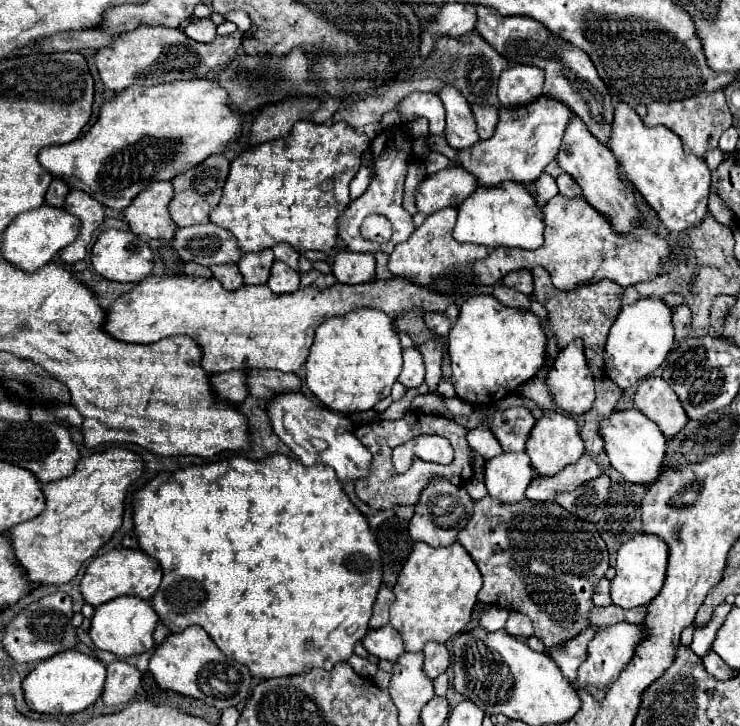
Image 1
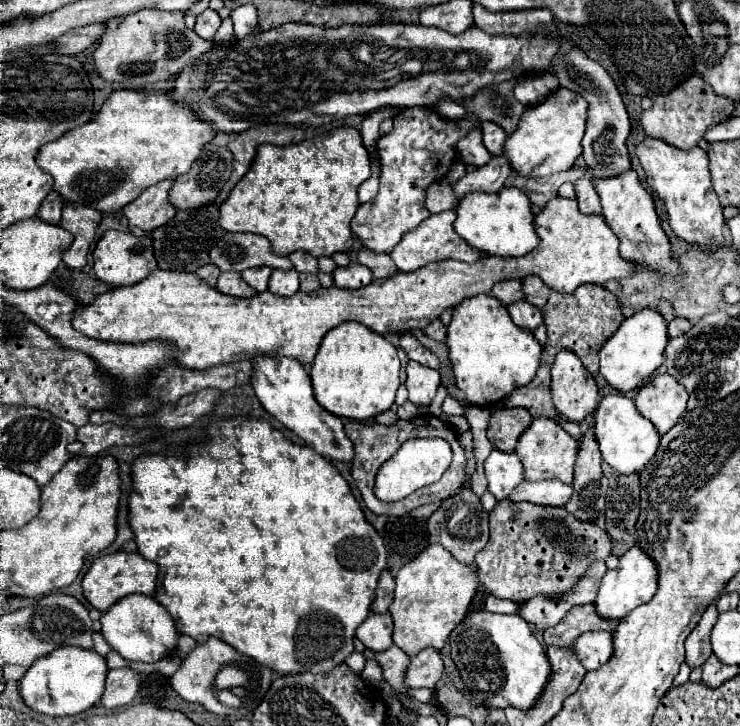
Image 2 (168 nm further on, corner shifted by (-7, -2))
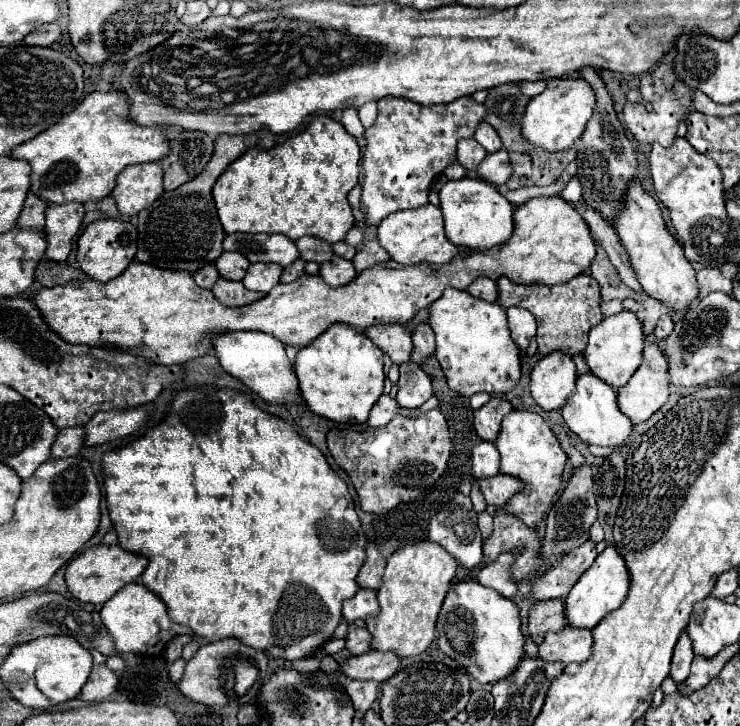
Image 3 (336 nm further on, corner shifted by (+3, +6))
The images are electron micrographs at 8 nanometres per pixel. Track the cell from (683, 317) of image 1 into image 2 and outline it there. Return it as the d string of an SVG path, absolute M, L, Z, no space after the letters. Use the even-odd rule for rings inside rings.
M673 318L673 320L669 322L669 326L667 326L667 334L669 334L669 338L675 338L675 336L679 336L679 334L685 334L689 328L691 328L689 320Z

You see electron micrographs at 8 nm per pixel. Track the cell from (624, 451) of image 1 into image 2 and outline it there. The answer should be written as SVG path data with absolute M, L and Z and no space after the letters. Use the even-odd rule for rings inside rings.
M621 394L603 396L593 412L593 434L599 444L603 460L621 474L639 472L653 456L659 446L659 434L655 434L653 424L639 416L633 400Z

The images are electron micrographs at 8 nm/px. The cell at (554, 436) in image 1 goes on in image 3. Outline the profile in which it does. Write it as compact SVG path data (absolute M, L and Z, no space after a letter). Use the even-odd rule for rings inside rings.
M513 410L503 418L495 446L501 454L501 472L521 478L527 484L527 496L529 496L529 498L513 498L501 508L519 516L525 524L529 524L529 528L539 528L543 514L551 508L551 500L561 488L561 476L567 462L567 454L559 446L559 440L551 432L549 424L539 414L529 410Z

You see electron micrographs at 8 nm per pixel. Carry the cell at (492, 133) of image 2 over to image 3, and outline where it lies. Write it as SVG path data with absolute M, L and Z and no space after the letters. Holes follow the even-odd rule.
M481 122L475 130L475 140L489 152L495 152L495 150L501 150L503 144L501 144L501 138L497 136L497 132L487 124L487 122Z

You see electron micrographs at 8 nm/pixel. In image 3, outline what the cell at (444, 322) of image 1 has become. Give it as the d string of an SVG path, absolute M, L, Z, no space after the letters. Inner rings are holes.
M427 322L415 326L415 330L413 330L413 344L415 344L415 350L413 350L411 360L417 362L417 364L421 362L421 358L431 356L435 352L435 336L433 336L433 330L429 328Z

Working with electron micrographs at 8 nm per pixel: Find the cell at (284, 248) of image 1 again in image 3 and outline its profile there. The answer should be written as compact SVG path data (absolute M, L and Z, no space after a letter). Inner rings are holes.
M311 236L299 238L299 240L295 240L295 244L297 244L297 250L299 250L299 258L305 260L305 262L323 264L323 262L331 260L331 256L333 256L331 244L317 240L317 238L311 238Z

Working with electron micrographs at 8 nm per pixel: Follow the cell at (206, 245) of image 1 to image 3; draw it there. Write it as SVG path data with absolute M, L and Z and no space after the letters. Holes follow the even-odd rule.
M227 234L223 252L241 252L251 264L275 262L279 266L289 266L299 258L295 242L281 234Z

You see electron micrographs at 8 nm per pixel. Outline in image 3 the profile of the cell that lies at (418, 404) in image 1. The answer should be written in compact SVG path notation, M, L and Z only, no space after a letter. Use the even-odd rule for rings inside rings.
M491 398L483 408L475 410L475 430L481 440L495 442L499 436L501 420L509 414L513 406L505 398Z

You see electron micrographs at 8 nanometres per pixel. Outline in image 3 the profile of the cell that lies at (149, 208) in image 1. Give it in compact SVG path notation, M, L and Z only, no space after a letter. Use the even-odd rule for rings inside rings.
M157 162L127 166L117 178L113 198L125 216L137 216L163 194L163 170Z

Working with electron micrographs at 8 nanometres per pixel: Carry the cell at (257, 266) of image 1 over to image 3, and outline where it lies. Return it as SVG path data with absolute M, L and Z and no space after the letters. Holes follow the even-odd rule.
M223 252L215 264L221 278L227 278L227 280L243 280L249 268L249 260L239 252Z

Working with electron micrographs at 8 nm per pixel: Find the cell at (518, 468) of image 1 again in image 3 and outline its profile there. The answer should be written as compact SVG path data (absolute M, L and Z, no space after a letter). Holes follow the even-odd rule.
M479 442L479 444L475 444L471 460L473 460L471 468L473 468L473 476L475 478L485 480L485 478L491 478L491 476L499 474L501 456L499 456L499 452L497 452L493 442Z

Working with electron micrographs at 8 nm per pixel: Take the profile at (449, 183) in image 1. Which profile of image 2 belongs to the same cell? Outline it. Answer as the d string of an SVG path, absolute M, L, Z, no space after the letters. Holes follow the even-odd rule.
M493 156L489 164L463 176L453 186L453 190L457 198L463 198L469 192L499 192L509 182L511 174L513 170L511 170L509 160L505 156Z

